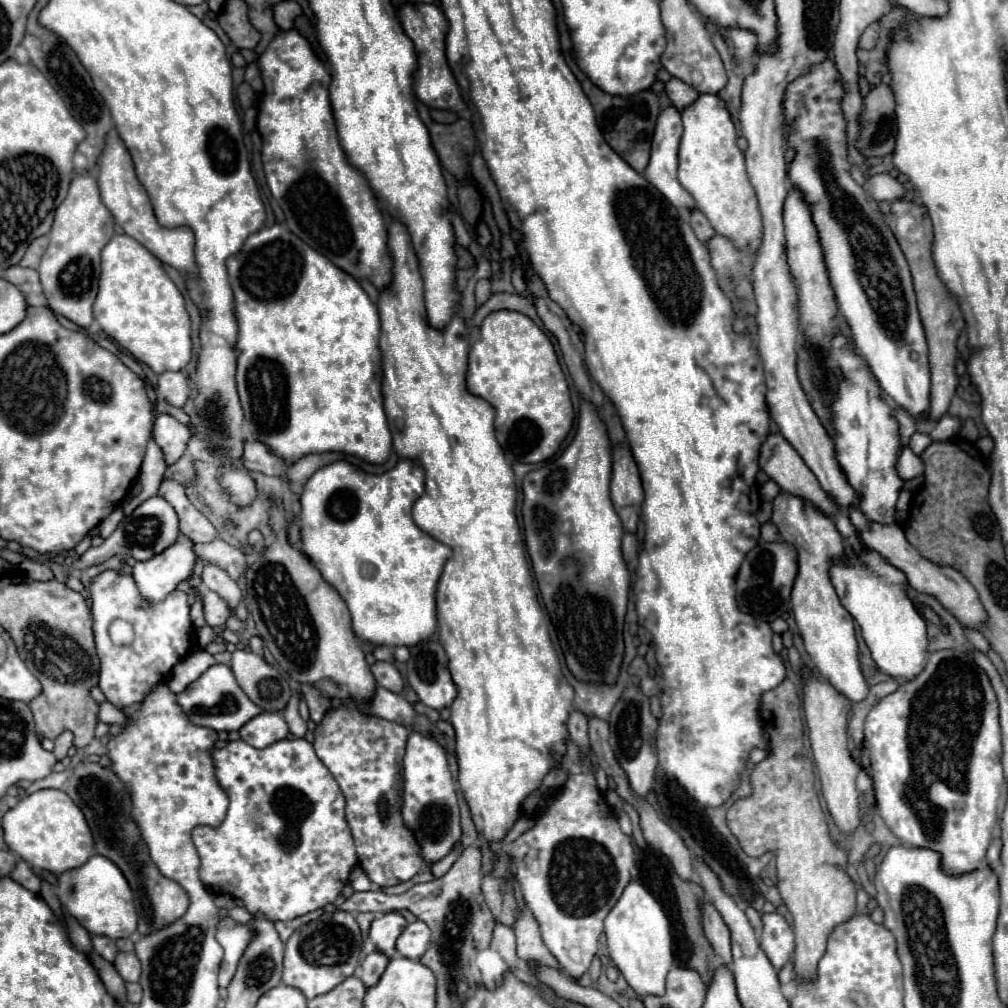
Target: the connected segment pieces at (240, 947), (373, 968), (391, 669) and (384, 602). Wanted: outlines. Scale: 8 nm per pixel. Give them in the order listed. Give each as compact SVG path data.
M227 918L219 922L217 940L225 950L221 970L219 970L219 986L227 988L237 970L239 958L243 956L243 950L247 948L247 942L251 942L251 930L245 924L237 924L235 920Z
M373 950L371 954L367 954L367 956L363 958L363 962L361 962L363 984L365 984L365 986L373 986L373 984L381 978L387 962L389 962L389 958L387 958L383 952L379 952L379 950Z
M375 662L371 666L371 672L373 672L379 686L383 686L391 692L397 692L397 694L403 692L403 678L393 662Z
M401 458L395 468L383 474L369 474L337 460L319 468L301 494L301 550L345 600L355 636L377 646L415 646L437 628L435 592L451 548L425 534L411 518L413 504L425 490L423 486L425 470L411 458Z

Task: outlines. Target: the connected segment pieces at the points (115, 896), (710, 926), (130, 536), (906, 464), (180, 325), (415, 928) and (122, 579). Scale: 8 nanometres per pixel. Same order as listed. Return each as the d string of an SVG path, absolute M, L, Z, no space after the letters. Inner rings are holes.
M95 854L83 866L59 874L59 900L63 908L91 934L103 934L117 940L129 938L137 930L137 912L131 888L119 866L105 856Z
M711 902L703 904L703 928L707 940L711 942L713 950L719 954L721 962L727 962L731 966L731 932L725 920L721 918L719 910Z
M153 496L149 500L145 500L141 506L137 506L133 510L131 516L127 516L117 530L99 546L99 548L89 548L85 554L81 554L79 558L73 560L73 568L75 570L83 570L87 566L93 564L101 564L107 558L111 558L113 554L117 556L133 556L135 560L147 560L159 552L163 552L171 542L175 542L175 538L179 536L179 522L177 522L177 514L173 510L173 506L161 498L161 496ZM147 524L157 524L157 526L147 526Z
M905 446L903 452L901 452L901 456L899 456L897 470L899 470L899 476L901 476L903 480L911 480L911 478L923 474L923 460L921 460L921 456L917 456L911 448Z
M127 234L113 236L101 252L99 294L93 304L93 314L105 334L115 338L125 350L129 350L139 362L147 364L155 374L161 374L163 370L183 370L191 360L191 320L185 308L183 294L167 276L161 260Z
M417 920L409 924L403 934L397 938L397 952L405 958L421 958L429 946L431 930L425 922Z
M105 570L91 580L89 598L95 646L101 662L99 688L117 708L127 708L131 704L143 702L151 688L165 682L173 666L183 660L195 646L195 636L191 634L193 622L189 616L189 594L183 590L173 590L163 602L149 602L141 596L131 574ZM115 618L127 620L133 626L135 638L129 646L115 646L111 642L109 626Z

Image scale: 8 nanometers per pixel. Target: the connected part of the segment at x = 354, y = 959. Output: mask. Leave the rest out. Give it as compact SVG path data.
M335 910L333 914L323 914L317 920L301 926L285 944L283 960L283 984L299 988L307 1000L327 994L339 982L353 976L361 958L361 928L353 914Z

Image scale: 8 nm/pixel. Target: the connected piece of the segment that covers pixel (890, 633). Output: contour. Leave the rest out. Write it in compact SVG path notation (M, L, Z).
M863 544L861 550L853 550L851 546L847 546L841 558L833 558L829 578L841 604L861 626L861 636L879 672L899 682L909 682L919 676L929 654L927 620L923 618L915 602L907 596L905 574L889 564L879 552Z

